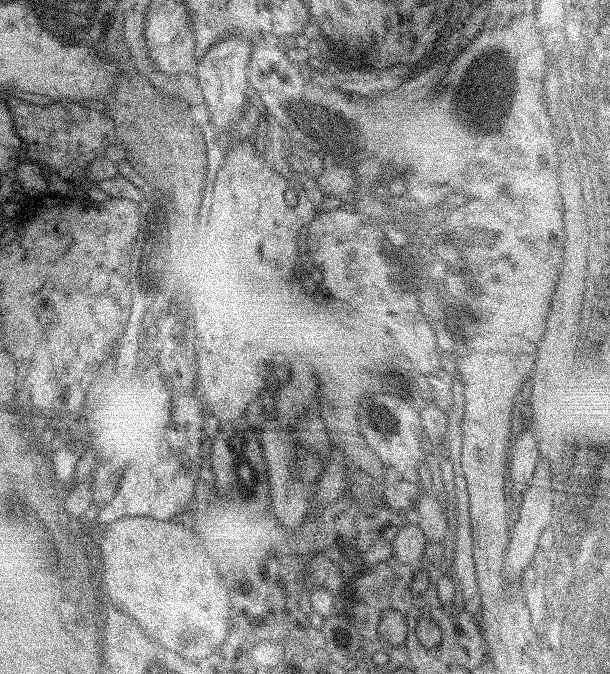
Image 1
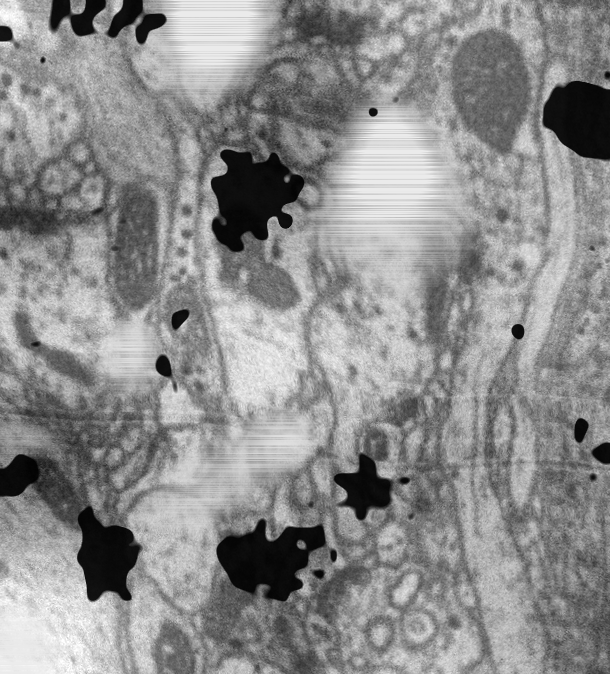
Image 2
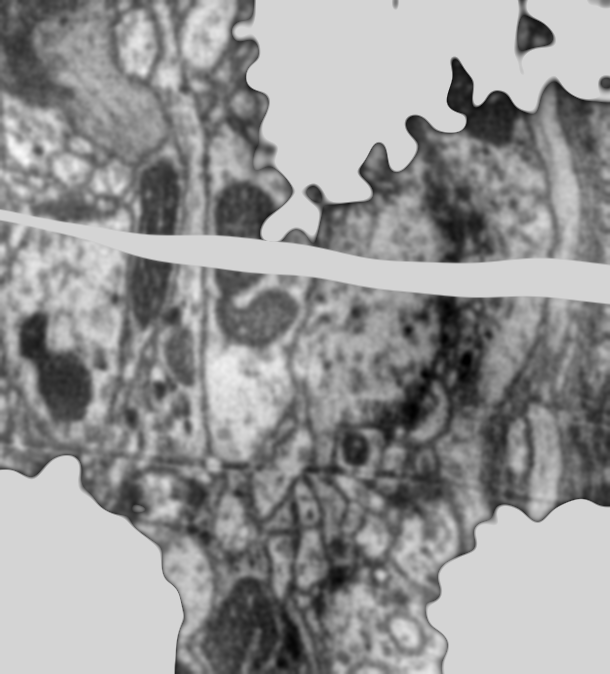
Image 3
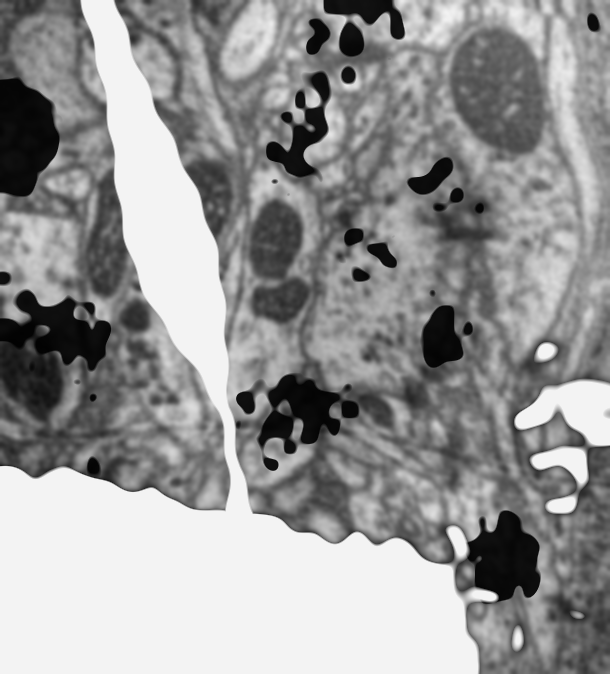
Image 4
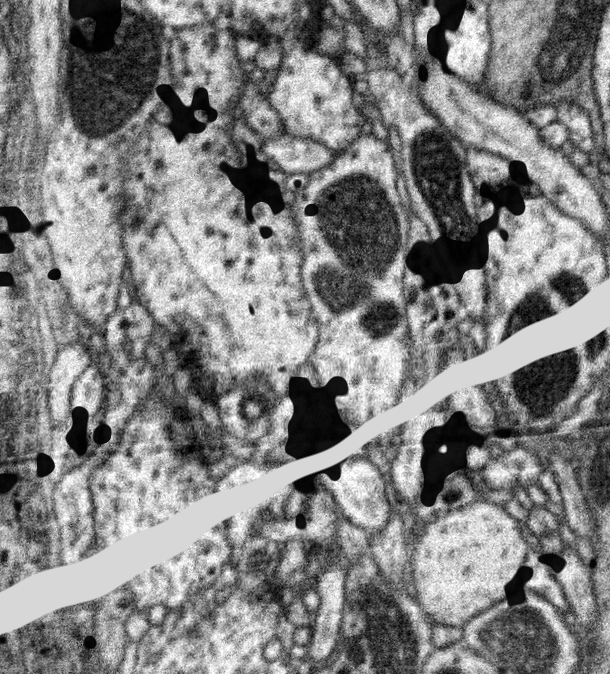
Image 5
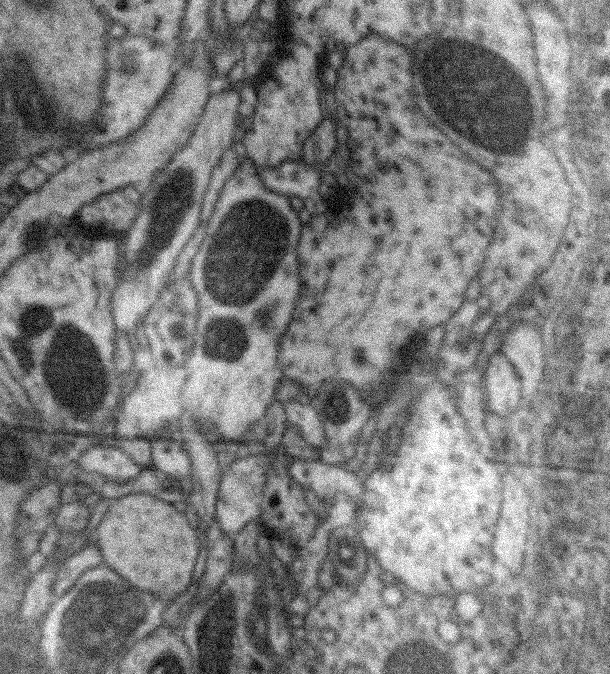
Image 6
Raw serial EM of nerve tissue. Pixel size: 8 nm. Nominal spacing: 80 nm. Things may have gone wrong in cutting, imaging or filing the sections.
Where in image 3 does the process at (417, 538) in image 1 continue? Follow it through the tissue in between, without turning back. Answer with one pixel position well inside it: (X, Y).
(373, 539)

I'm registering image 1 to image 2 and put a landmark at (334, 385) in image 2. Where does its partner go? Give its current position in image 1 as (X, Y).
(308, 364)

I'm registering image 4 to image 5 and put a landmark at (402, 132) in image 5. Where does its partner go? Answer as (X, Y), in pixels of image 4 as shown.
(237, 158)

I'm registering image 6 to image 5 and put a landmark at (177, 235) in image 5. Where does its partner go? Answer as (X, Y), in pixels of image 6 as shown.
(423, 244)

